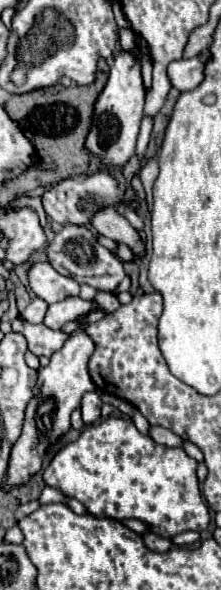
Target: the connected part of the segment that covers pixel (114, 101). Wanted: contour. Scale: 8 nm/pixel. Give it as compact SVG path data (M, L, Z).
M121 51L109 71L109 81L95 103L93 125L87 135L85 147L91 155L103 157L109 165L125 165L135 153L135 141L139 135L139 123L143 117L145 89L141 79L141 61L133 51Z

